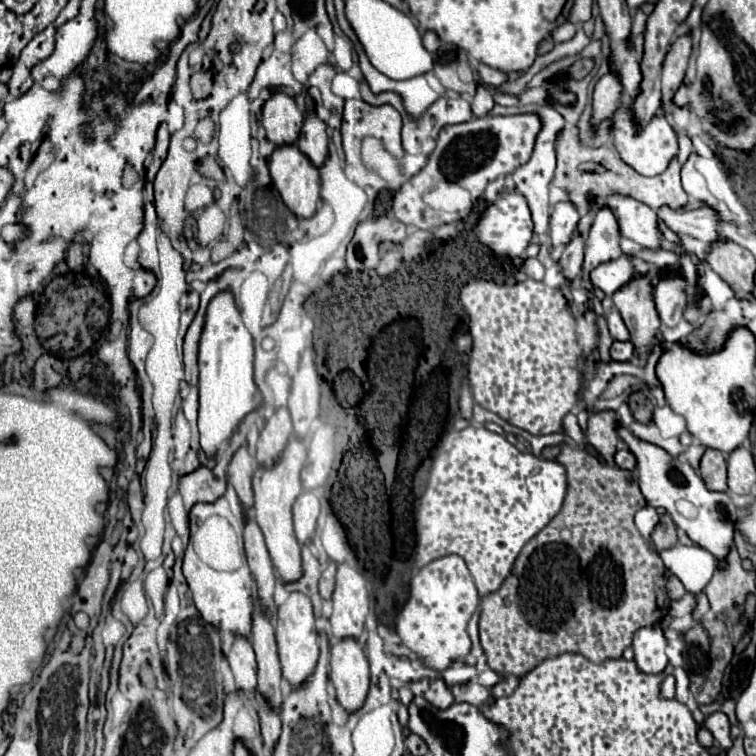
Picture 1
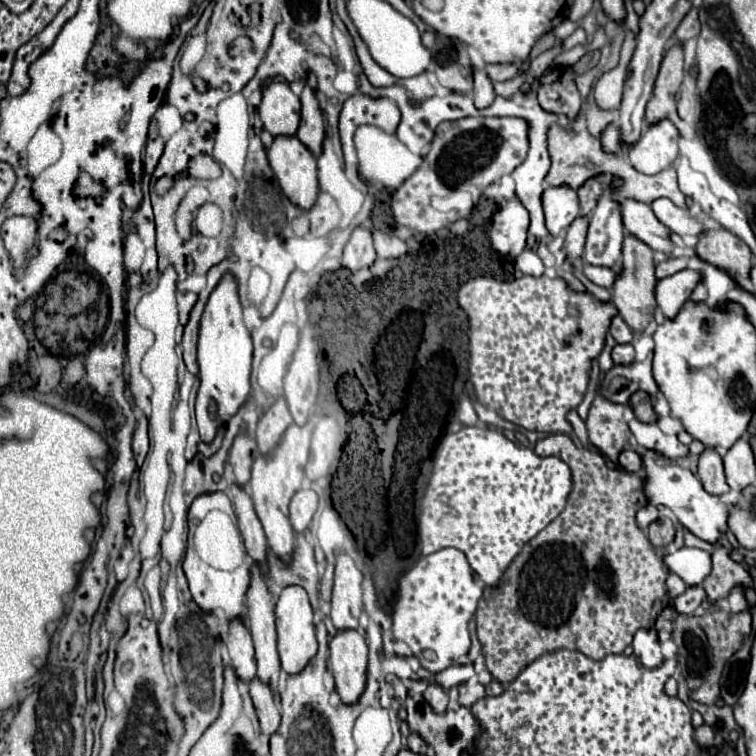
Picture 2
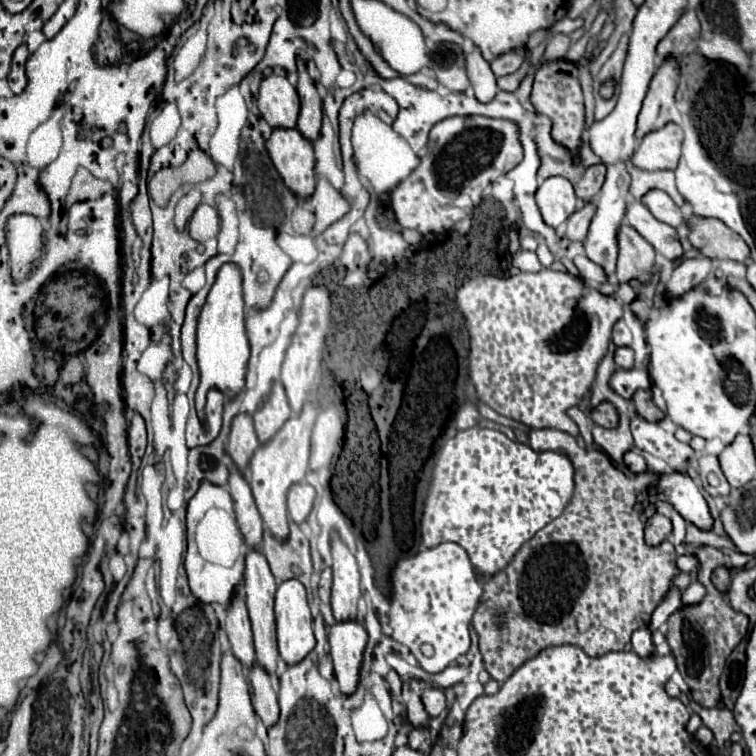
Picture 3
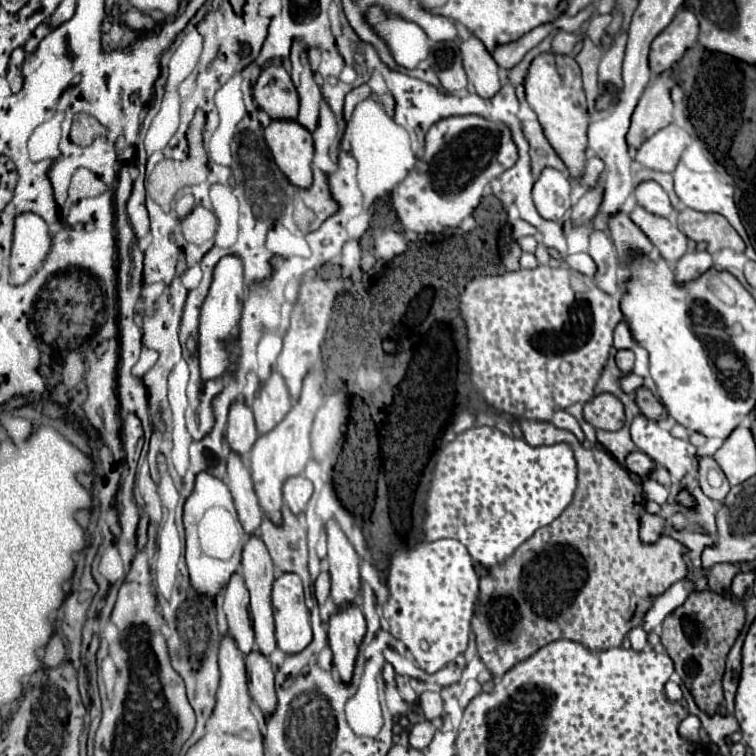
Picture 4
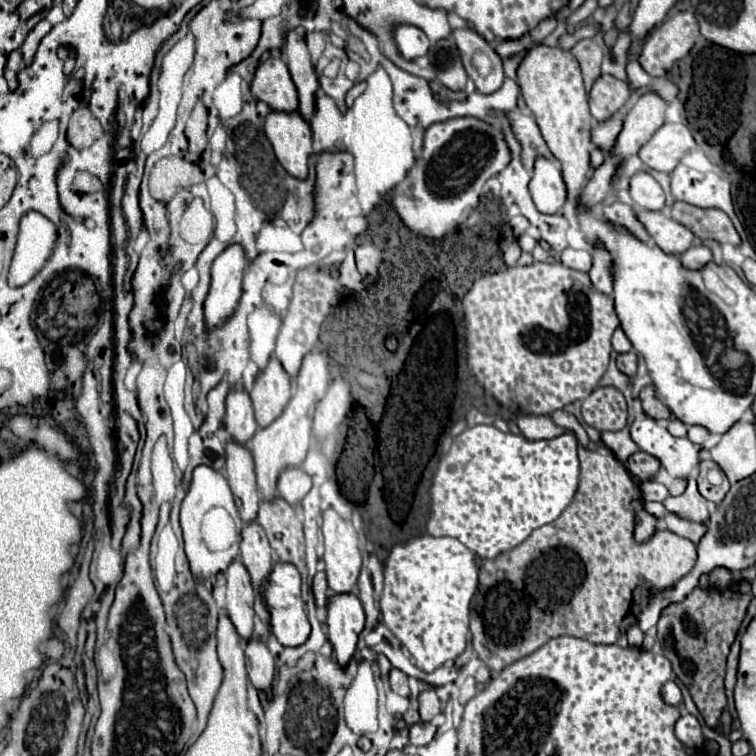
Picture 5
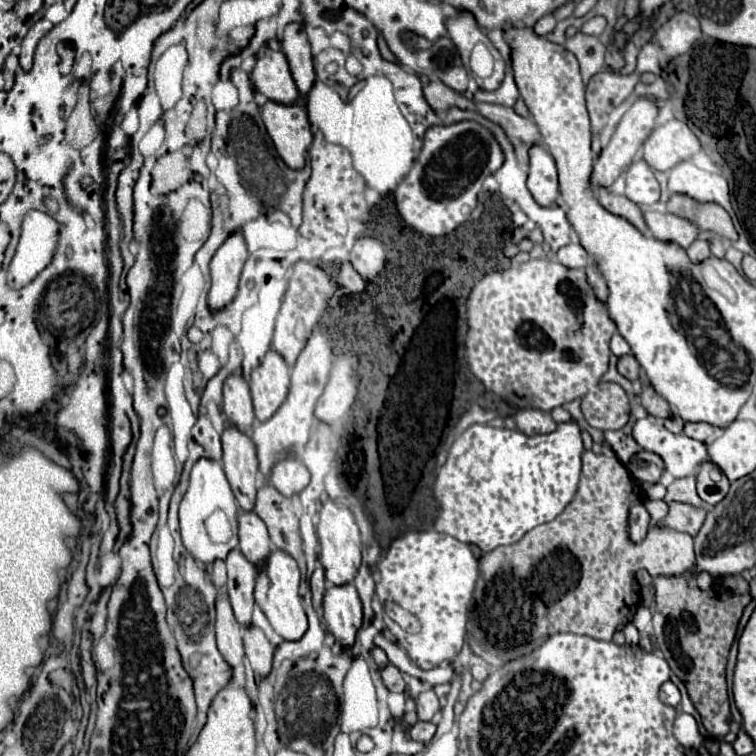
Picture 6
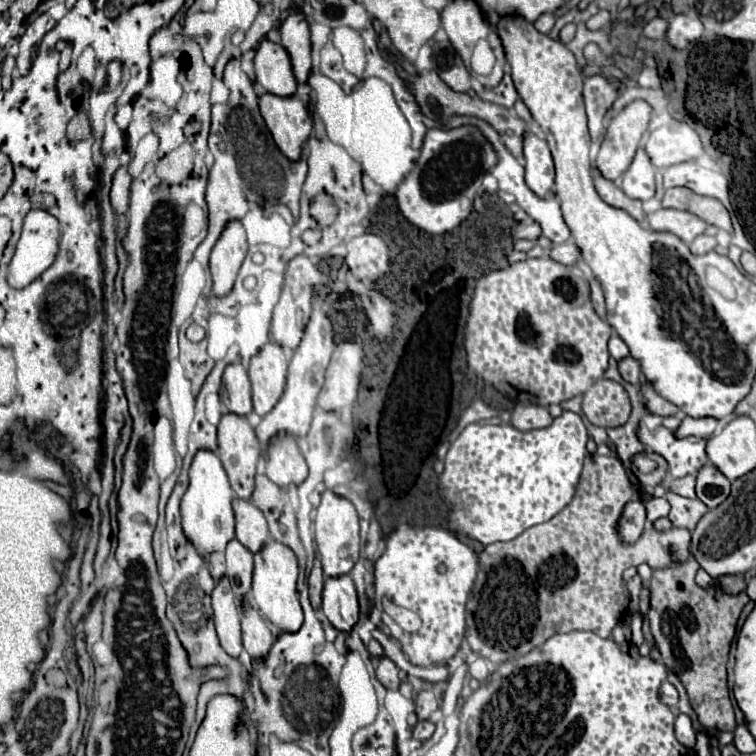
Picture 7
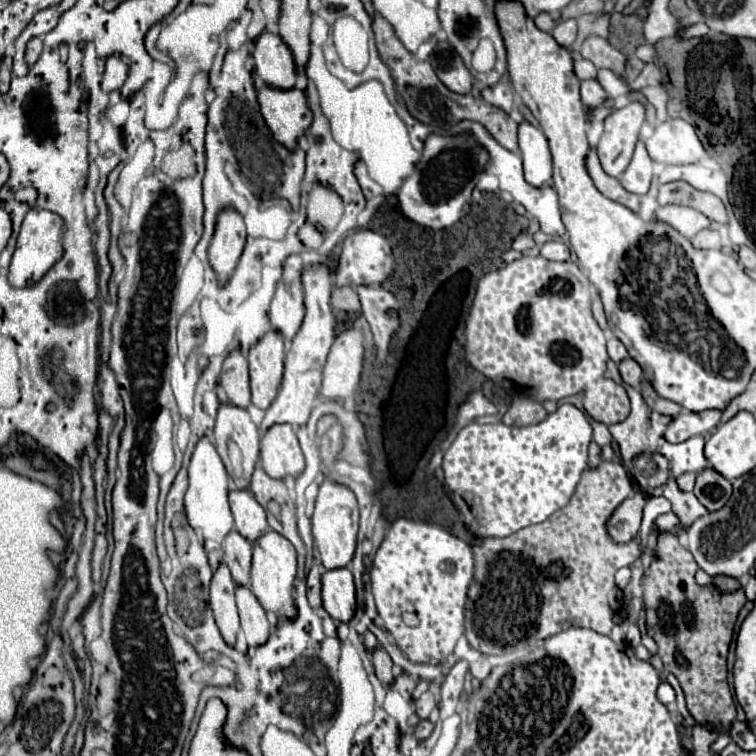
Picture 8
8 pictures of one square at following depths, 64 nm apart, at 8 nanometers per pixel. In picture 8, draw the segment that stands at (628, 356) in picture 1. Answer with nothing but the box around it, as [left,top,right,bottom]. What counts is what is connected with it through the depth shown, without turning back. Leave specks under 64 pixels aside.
[618,358,642,388]

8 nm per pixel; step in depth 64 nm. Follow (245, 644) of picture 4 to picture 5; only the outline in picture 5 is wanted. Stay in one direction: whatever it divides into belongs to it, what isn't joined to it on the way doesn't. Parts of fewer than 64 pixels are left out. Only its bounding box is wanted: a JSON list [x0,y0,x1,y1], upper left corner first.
[226,560,254,644]

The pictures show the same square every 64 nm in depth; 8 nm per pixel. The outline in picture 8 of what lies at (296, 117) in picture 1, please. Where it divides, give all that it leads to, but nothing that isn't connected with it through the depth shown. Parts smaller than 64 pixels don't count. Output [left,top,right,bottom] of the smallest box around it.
[252,30,296,88]

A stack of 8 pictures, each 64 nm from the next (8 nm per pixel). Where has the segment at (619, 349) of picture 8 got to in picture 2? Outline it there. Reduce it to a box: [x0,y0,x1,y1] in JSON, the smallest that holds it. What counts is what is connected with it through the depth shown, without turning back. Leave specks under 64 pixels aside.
[610,316,632,344]

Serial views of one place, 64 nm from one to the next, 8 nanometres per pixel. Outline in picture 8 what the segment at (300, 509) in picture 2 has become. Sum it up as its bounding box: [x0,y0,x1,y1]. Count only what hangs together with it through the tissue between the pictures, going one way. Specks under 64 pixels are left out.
[260,424,304,480]

